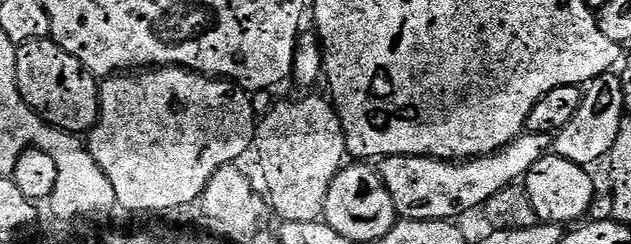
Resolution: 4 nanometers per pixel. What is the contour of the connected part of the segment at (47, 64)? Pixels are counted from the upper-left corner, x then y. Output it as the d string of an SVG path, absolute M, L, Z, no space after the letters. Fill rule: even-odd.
M51 38L28 41L16 50L16 85L20 96L53 129L91 133L100 116L100 84L74 54L66 54Z

